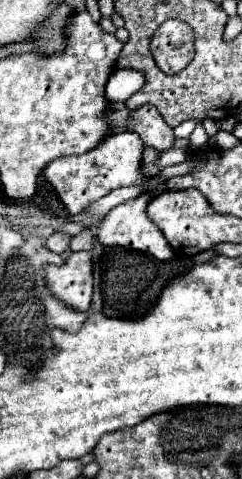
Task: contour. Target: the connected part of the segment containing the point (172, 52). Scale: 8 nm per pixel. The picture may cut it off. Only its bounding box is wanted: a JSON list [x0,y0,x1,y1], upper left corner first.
[150,21,194,73]

